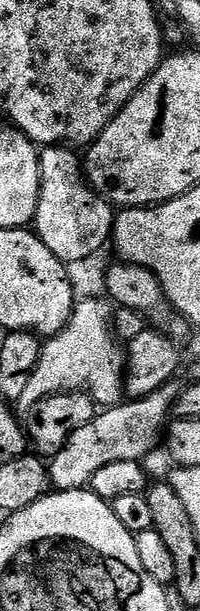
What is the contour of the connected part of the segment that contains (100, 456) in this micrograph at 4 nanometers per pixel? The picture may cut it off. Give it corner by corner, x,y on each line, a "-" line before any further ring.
171,382
165,384
160,390
148,394
139,400
127,399
125,402
119,402
105,410
99,411
90,422
80,426
63,444
63,448
49,457
48,471
50,474
51,489
60,492
81,492
89,489
93,476
103,467
112,462
139,462
145,461
145,456
154,448
154,443
159,443
160,435
167,427
168,417
171,415
174,403
180,391
179,385

